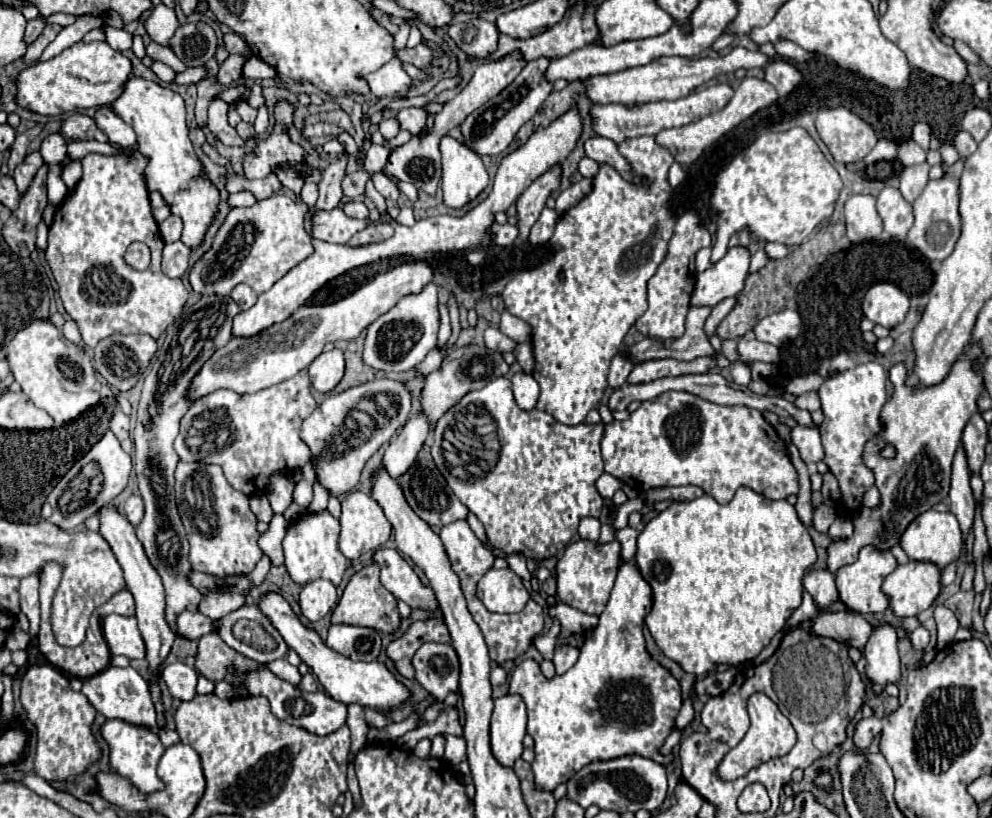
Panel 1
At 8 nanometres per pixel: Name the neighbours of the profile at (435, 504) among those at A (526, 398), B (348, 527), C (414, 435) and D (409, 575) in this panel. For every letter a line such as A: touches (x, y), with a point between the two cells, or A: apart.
A: apart
B: apart
C: touches (408, 469)
D: apart

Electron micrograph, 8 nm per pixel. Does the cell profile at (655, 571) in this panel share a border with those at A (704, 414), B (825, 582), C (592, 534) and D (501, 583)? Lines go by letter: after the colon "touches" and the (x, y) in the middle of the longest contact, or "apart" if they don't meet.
A: touches (736, 490)
B: touches (802, 579)
C: apart
D: apart

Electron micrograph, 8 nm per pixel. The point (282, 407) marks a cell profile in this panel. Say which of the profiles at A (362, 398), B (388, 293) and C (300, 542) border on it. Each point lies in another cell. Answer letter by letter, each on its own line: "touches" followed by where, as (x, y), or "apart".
A: touches (299, 432)
B: touches (249, 393)
C: apart

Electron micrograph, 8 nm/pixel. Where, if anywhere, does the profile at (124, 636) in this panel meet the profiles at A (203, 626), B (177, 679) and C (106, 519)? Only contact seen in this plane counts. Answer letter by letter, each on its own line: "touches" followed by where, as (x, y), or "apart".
A: apart
B: apart
C: touches (141, 635)

